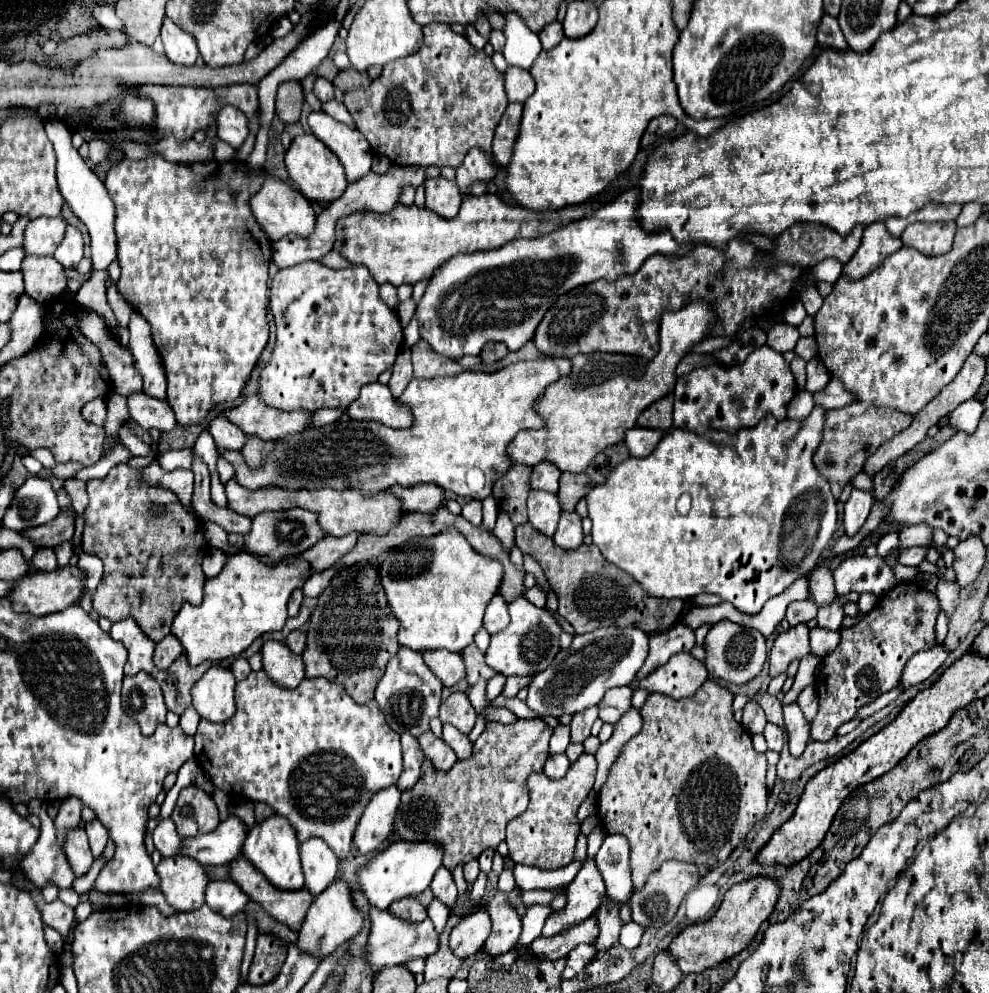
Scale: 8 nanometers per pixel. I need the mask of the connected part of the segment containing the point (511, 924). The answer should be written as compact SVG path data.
M494 892L486 898L484 906L492 916L492 932L484 944L484 950L492 956L510 952L522 934L522 920L514 908L504 900L502 892Z

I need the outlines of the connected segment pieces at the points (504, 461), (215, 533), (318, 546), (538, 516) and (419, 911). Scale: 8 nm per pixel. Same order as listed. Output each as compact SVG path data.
M538 358L528 362L510 364L498 372L462 372L450 378L432 378L418 380L414 378L404 394L400 396L402 404L408 404L414 414L414 426L406 430L386 428L380 422L356 422L352 418L342 418L336 424L326 424L320 428L308 428L300 436L288 436L278 440L280 448L272 452L272 464L268 468L260 468L260 472L252 472L246 468L240 452L226 450L222 456L234 464L236 480L246 488L262 488L264 484L276 484L284 488L358 488L360 492L380 492L394 484L400 486L416 486L422 482L438 484L442 490L450 490L458 496L484 500L492 494L492 486L496 482L496 474L508 472L514 462L508 454L508 444L514 436L524 428L540 428L544 426L544 418L536 412L536 400L544 396L544 390L560 380L560 376L568 376L572 370L572 362L568 358Z
M204 522L204 538L206 538L206 542L208 542L212 548L220 548L220 550L224 550L224 552L228 552L228 554L238 552L238 548L230 548L230 546L228 546L228 542L226 542L226 532L224 532L218 524L214 524L214 522Z
M350 532L350 534L342 536L342 538L324 536L322 540L318 540L310 550L302 552L300 556L310 562L314 572L328 570L356 546L358 538L360 538L360 532Z
M530 490L528 494L528 522L544 532L546 536L554 536L558 518L560 518L560 504L558 496L544 490Z
M408 898L408 900L396 900L396 904L392 904L388 908L394 916L402 918L402 920L410 920L410 922L422 922L428 912L426 908L416 900L416 898Z

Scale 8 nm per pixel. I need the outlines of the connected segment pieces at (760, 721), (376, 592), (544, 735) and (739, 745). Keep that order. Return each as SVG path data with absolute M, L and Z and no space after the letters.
M750 700L746 706L744 706L744 716L742 716L742 726L750 732L750 734L762 734L764 732L764 726L766 726L766 716L764 716L764 710L754 702Z
M378 566L344 568L332 578L328 588L322 590L310 616L310 634L302 654L306 678L324 676L342 684L356 704L374 700L376 684L382 678L388 660L396 656L400 648L398 628L400 622L388 608Z
M542 718L518 720L516 724L500 724L488 722L484 732L476 740L476 756L472 760L462 760L452 766L448 772L436 772L432 764L424 762L424 772L414 788L402 792L400 812L396 816L394 840L444 840L444 848L448 848L444 856L444 866L452 870L460 862L470 862L478 858L482 850L496 848L498 842L504 840L506 824L520 816L528 806L528 788L526 778L532 772L542 772L544 762L548 758L548 740L552 736L552 728Z
M706 680L704 688L700 688L700 692L696 692L696 696L692 700L672 700L670 696L664 696L664 694L650 694L644 708L640 710L640 714L644 718L644 728L642 728L640 734L632 736L628 740L628 744L622 748L618 760L614 762L614 766L610 770L610 776L608 776L602 792L598 794L598 816L602 820L604 830L608 834L622 834L622 836L628 838L628 844L630 844L630 872L632 872L632 884L634 884L636 890L642 890L648 876L652 872L656 872L662 866L662 862L666 862L666 860L692 862L692 864L706 866L706 868L724 864L728 860L728 856L734 852L734 848L740 846L746 840L752 826L766 818L766 804L768 804L768 796L770 796L770 792L766 788L766 756L758 754L752 748L752 738L734 720L730 704L732 704L732 692L722 688L714 680Z

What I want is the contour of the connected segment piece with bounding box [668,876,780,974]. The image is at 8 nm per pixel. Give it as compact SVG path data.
M756 876L756 878L744 880L740 884L734 884L726 892L718 912L710 920L684 928L668 946L668 950L678 960L680 970L684 974L702 972L702 970L718 966L720 962L746 950L752 944L760 924L772 916L778 896L780 896L780 882L774 878Z

